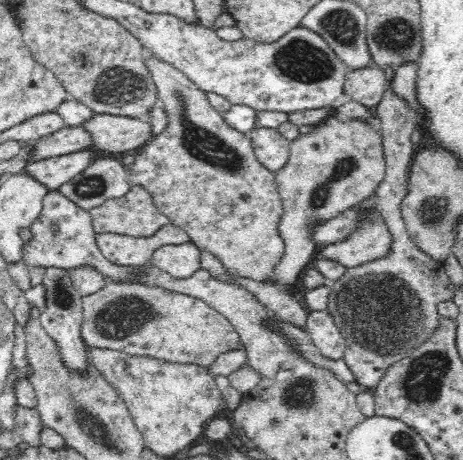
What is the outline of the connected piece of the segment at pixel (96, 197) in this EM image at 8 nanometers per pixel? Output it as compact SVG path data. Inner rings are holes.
M95 157L87 169L57 190L81 209L92 211L108 199L123 197L130 187L126 165L112 158Z

